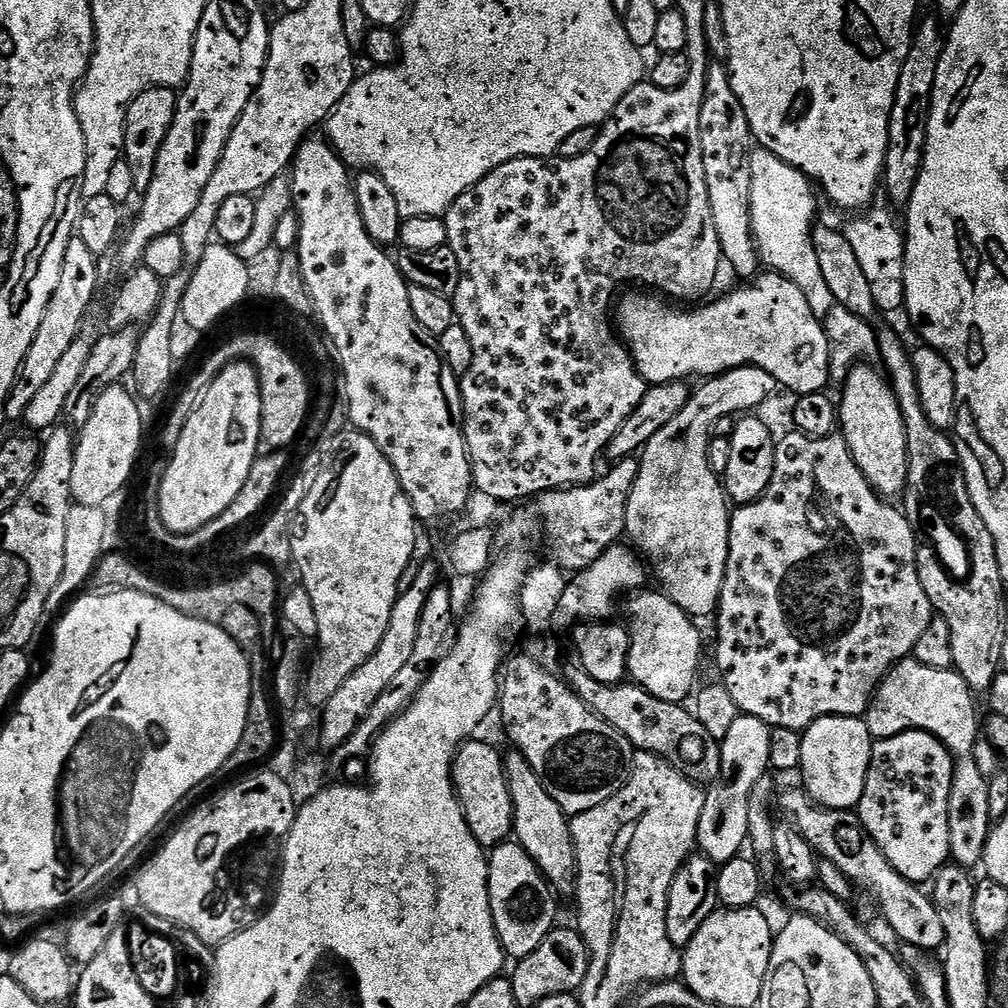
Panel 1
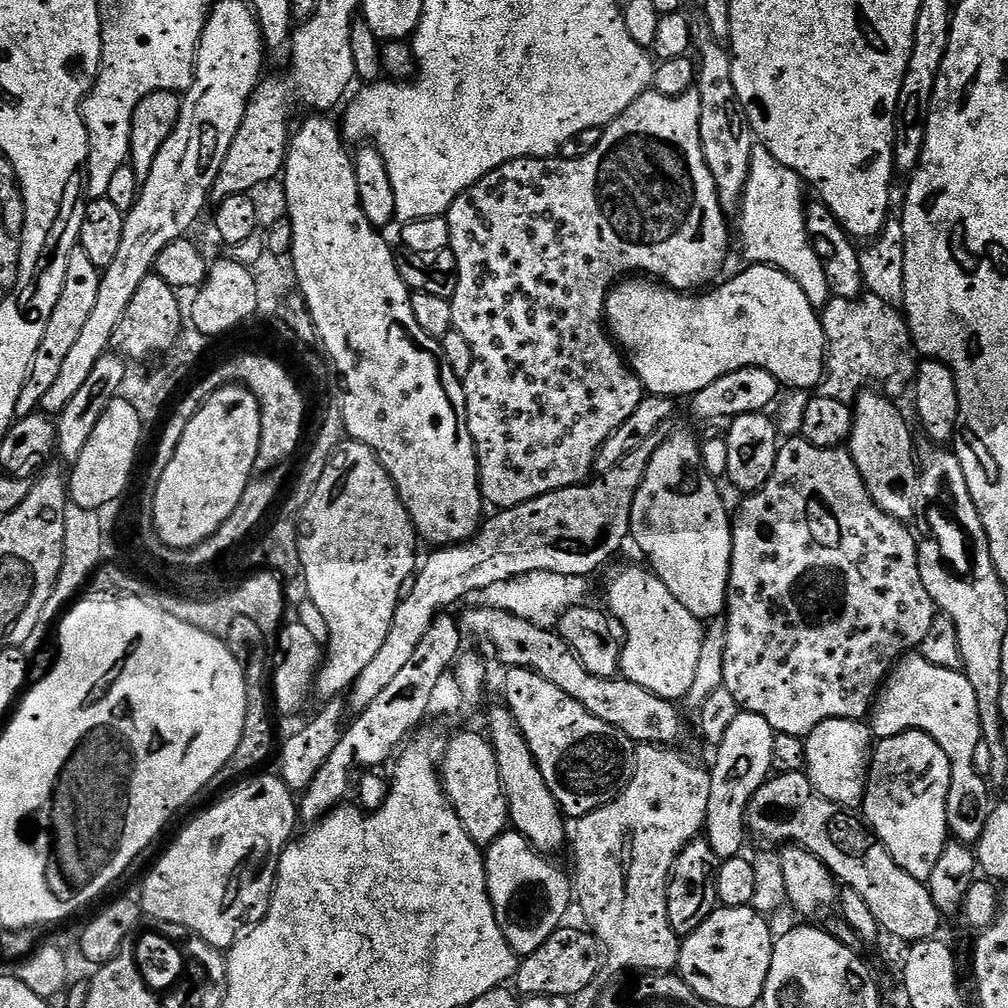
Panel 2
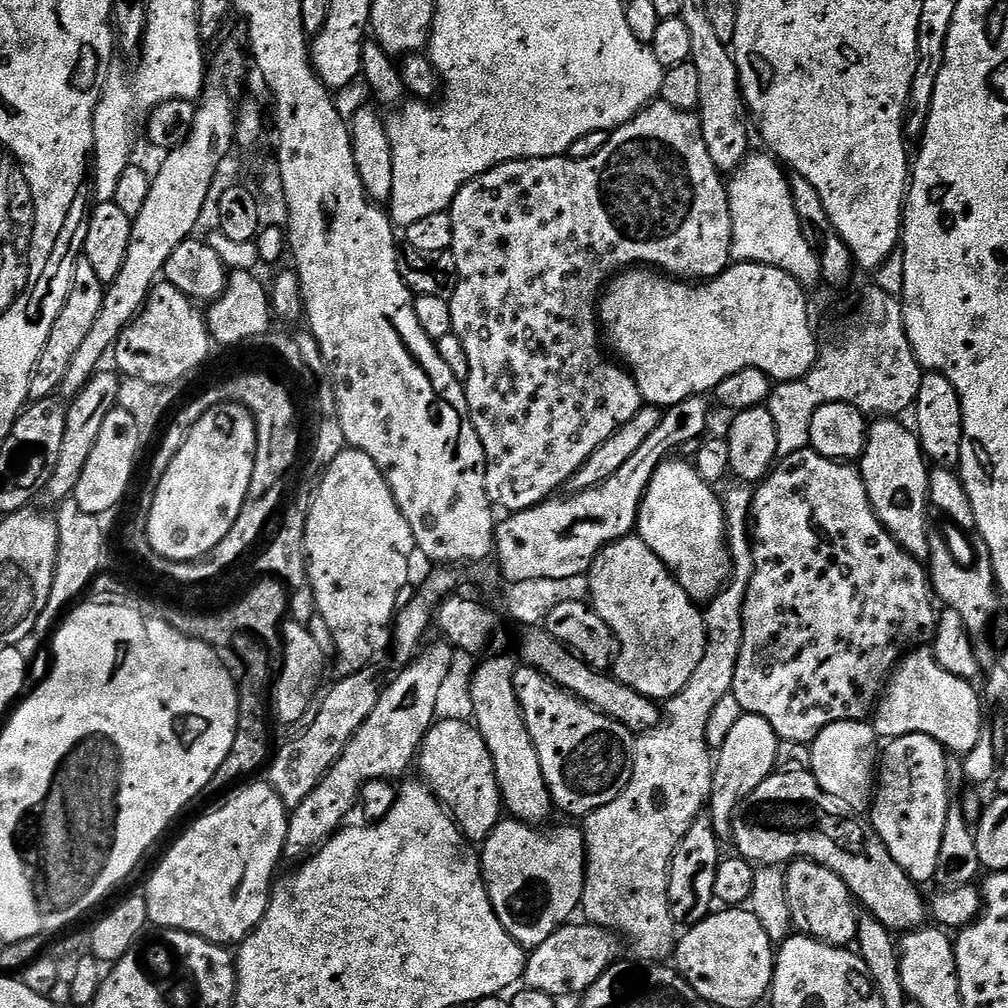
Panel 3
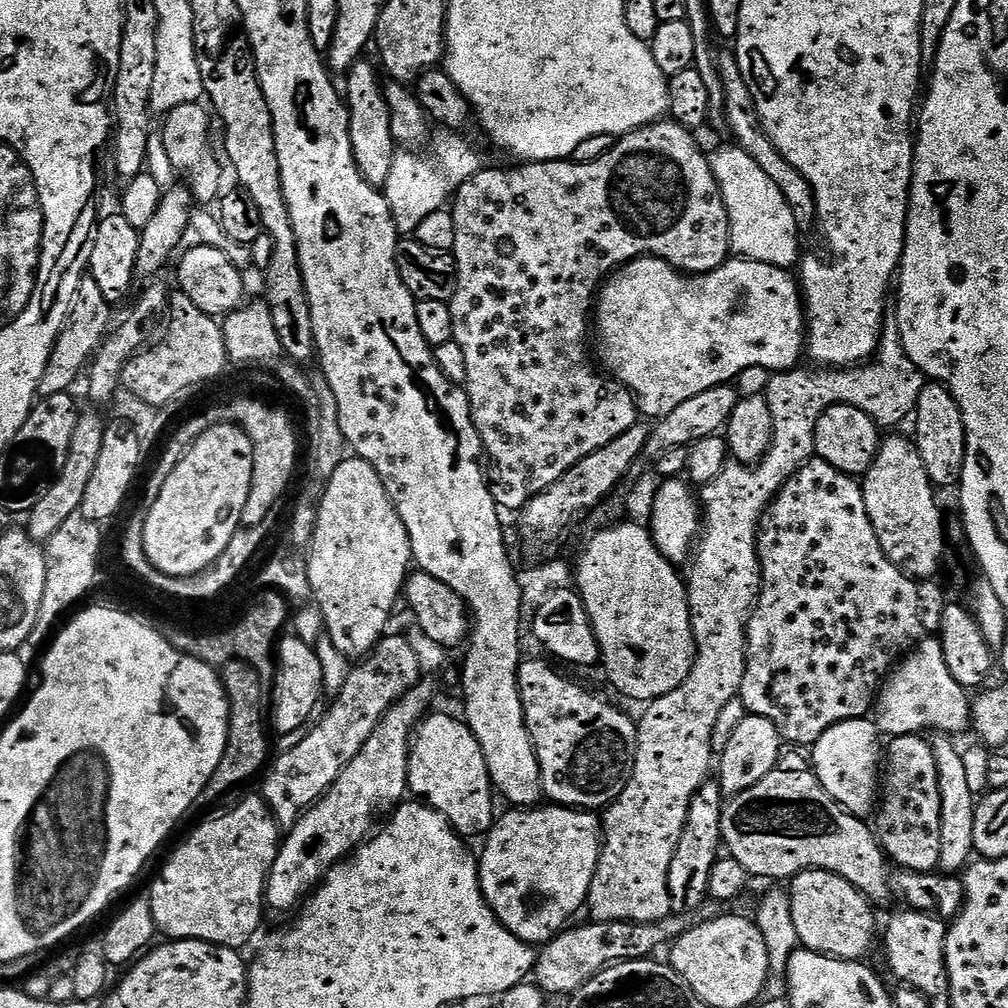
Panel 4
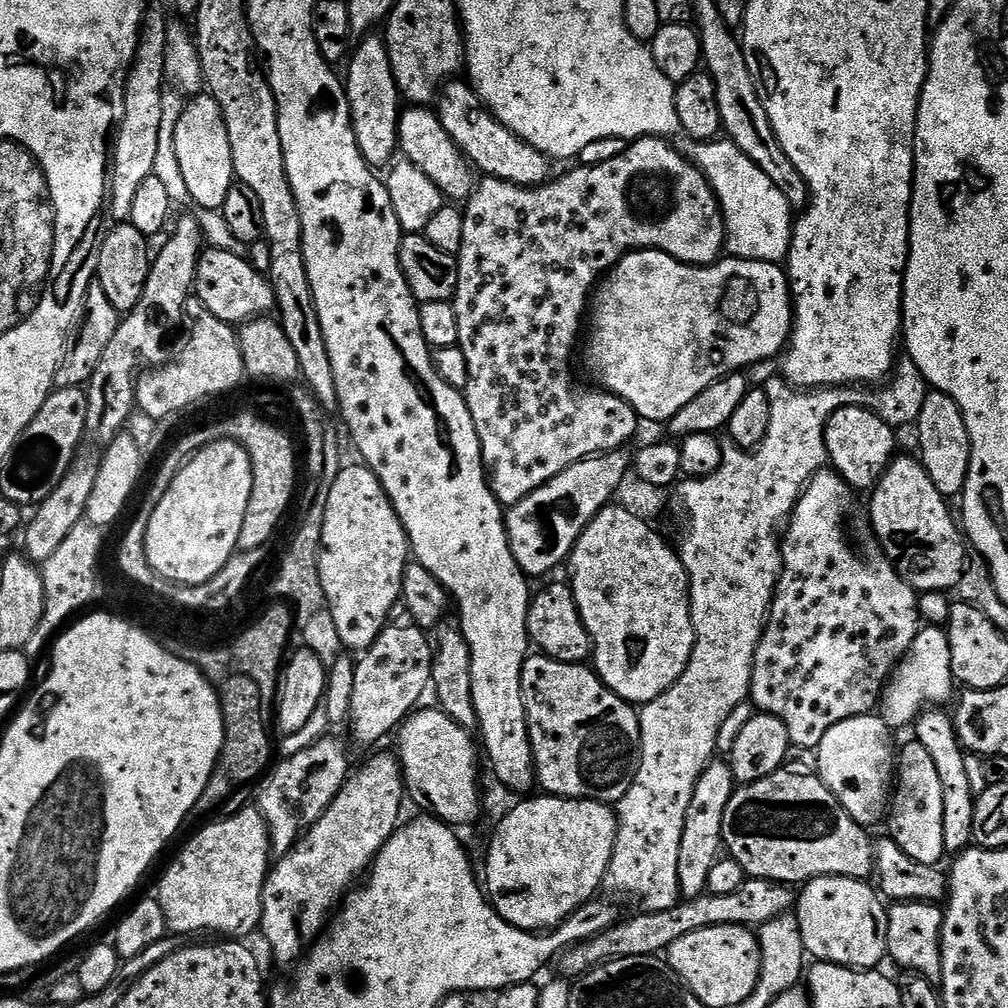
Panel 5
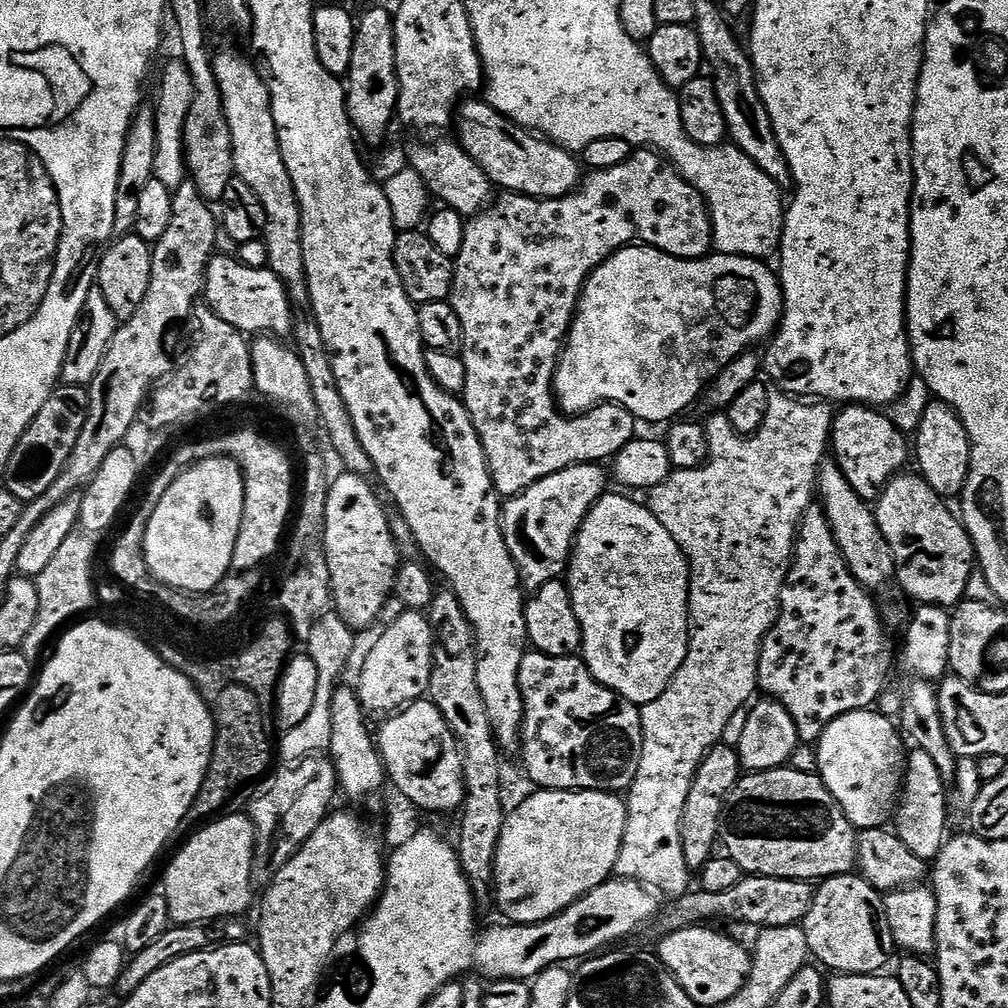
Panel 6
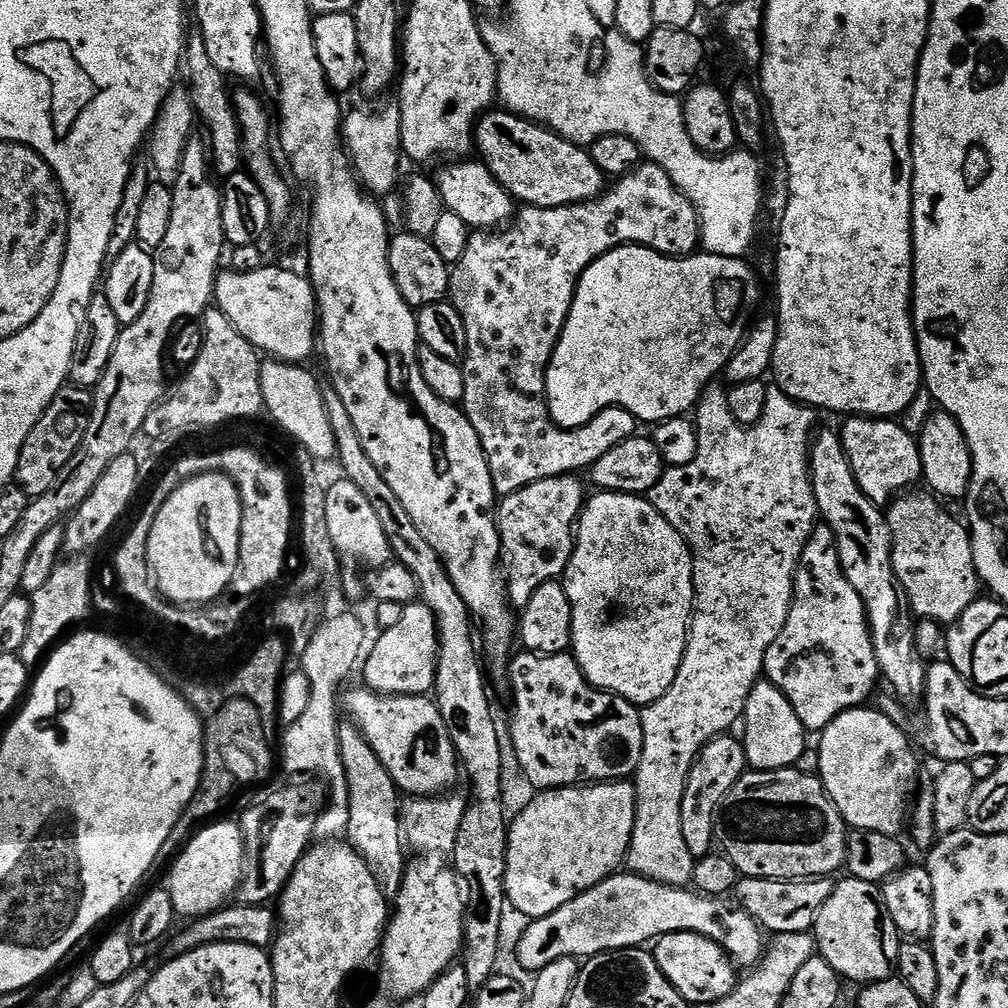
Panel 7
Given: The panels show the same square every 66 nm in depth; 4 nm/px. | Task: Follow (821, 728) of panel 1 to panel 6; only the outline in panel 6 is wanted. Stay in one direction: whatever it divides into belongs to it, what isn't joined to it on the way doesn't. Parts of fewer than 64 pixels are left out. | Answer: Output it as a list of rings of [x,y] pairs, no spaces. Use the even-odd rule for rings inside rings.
[[[877,710],[839,716],[820,735],[816,748],[820,763],[818,775],[828,788],[828,793],[839,802],[840,809],[853,828],[878,828],[889,823],[902,792],[906,764],[903,743],[905,741],[897,725]]]

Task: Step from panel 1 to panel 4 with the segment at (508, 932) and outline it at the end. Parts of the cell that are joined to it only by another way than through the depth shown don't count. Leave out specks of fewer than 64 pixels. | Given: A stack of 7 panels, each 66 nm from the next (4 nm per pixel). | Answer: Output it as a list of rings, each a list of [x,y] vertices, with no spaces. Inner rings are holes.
[[[536,806],[531,810],[508,810],[504,817],[501,815],[499,819],[493,823],[492,827],[486,833],[488,841],[484,844],[484,853],[479,853],[478,867],[480,869],[480,889],[484,891],[484,899],[487,900],[488,905],[491,906],[492,912],[498,919],[505,924],[508,929],[516,935],[519,940],[524,940],[533,946],[543,946],[557,936],[558,933],[563,932],[565,928],[569,927],[572,915],[575,914],[579,908],[583,909],[588,903],[588,891],[590,890],[590,882],[594,882],[594,874],[596,867],[600,861],[600,846],[602,843],[602,820],[595,811],[580,810],[575,813],[576,820],[572,820],[573,813],[565,810],[560,806]]]

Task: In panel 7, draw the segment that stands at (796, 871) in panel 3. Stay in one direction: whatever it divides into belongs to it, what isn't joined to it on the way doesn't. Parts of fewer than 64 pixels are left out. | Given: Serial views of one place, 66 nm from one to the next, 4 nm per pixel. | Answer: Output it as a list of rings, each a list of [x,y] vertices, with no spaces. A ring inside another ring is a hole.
[[[844,878],[832,889],[826,906],[818,910],[814,929],[816,950],[832,969],[845,981],[853,980],[856,986],[877,984],[897,975],[898,950],[902,943],[900,932],[894,926],[894,918],[884,905],[884,893],[880,884]]]

